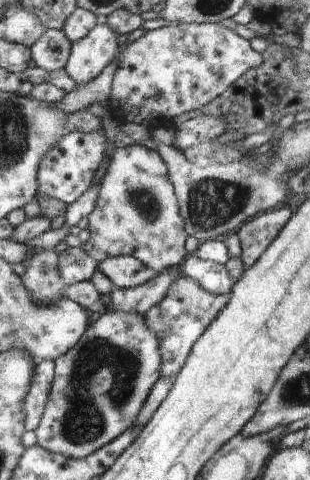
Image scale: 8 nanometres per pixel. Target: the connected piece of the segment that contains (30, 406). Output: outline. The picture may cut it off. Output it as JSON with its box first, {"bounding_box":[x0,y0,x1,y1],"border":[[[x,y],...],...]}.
{"bounding_box":[21,360,54,431],"border":[[[45,360],[36,364],[31,385],[25,395],[24,403],[21,404],[25,431],[34,430],[39,425],[51,391],[53,378],[54,361]]]}

